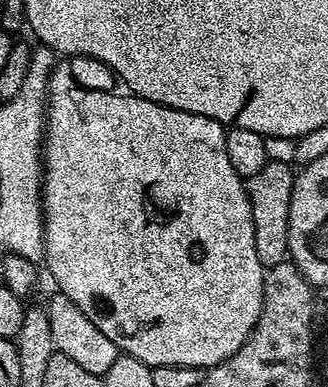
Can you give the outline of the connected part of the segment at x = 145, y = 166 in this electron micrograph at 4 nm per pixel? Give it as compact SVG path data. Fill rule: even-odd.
M57 64L52 69L52 75L48 77L48 109L44 119L44 144L42 147L42 217L44 219L42 258L43 261L48 261L48 270L52 273L53 280L56 281L55 289L59 293L65 294L70 300L74 300L74 304L78 304L78 308L82 308L82 312L88 314L88 319L98 328L102 328L102 333L105 336L110 336L110 340L114 340L119 353L134 356L138 360L142 360L142 364L150 367L189 366L207 371L211 367L222 364L222 360L234 356L234 352L238 352L238 348L242 348L242 344L256 326L260 309L264 303L264 272L266 268L258 260L258 252L254 248L254 216L250 216L250 200L248 199L246 182L245 179L238 176L238 172L234 172L234 168L230 165L230 159L226 156L226 130L220 123L206 116L198 116L194 112L182 112L178 108L170 108L145 98L138 98L131 92L123 93L111 94L108 90L87 90L84 86L72 86L72 70L64 64ZM100 302L104 302L104 306L108 310L96 310L99 308Z

